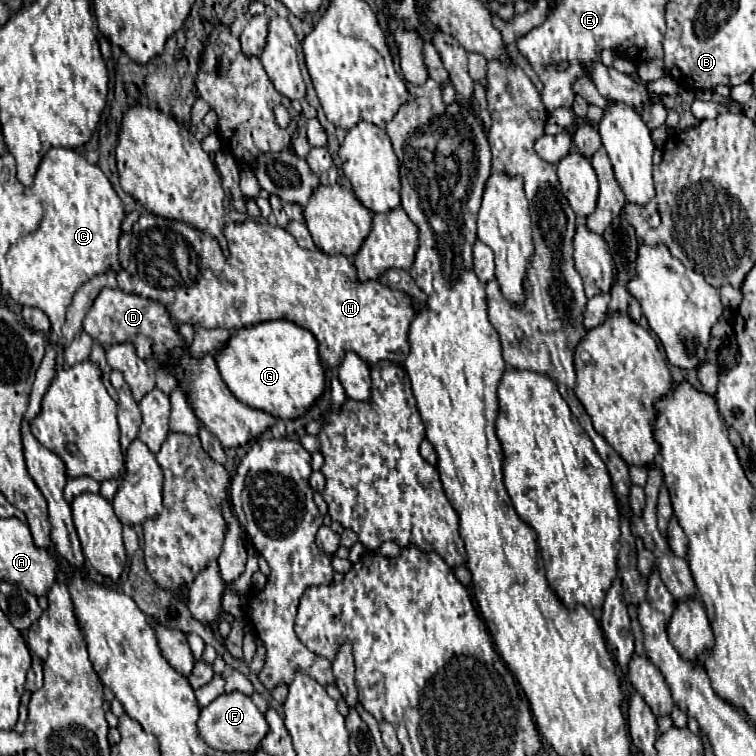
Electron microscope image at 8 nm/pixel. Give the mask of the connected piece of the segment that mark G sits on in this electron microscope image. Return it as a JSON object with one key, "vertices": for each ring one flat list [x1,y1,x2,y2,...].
{"vertices":[[262,321,236,329,214,353,218,371,238,401,280,419,296,419,324,391,324,367,314,335,292,321]]}

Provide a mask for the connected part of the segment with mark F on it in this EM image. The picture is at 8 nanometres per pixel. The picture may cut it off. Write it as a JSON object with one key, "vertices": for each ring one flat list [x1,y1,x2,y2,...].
{"vertices":[[224,693,200,711,198,729,202,729,202,737,208,737,210,747,222,747,222,751,228,753,256,753,260,749,260,741,268,733,268,723,248,695]]}

